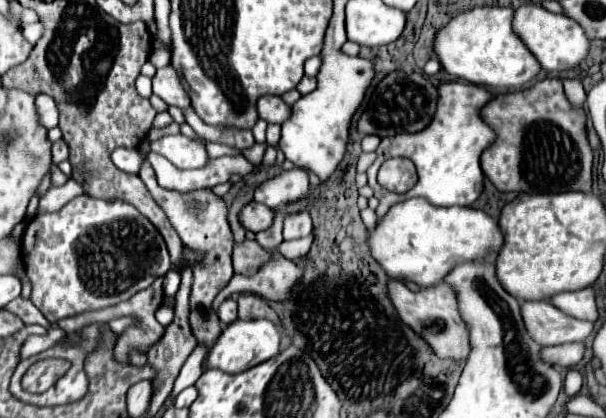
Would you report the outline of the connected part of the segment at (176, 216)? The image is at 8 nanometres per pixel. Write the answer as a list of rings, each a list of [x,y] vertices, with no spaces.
[[[139,148],[139,154],[143,158],[139,178],[145,182],[147,190],[155,198],[155,202],[165,210],[171,226],[181,236],[183,244],[187,248],[191,248],[193,252],[201,254],[201,262],[197,262],[193,268],[193,290],[191,290],[191,298],[189,298],[189,308],[191,308],[189,310],[189,326],[191,326],[191,332],[193,332],[197,344],[205,344],[209,350],[215,344],[215,340],[219,338],[219,334],[223,332],[223,324],[219,322],[219,316],[213,310],[213,300],[227,286],[227,282],[233,276],[233,266],[231,266],[233,232],[227,222],[227,206],[211,190],[195,190],[195,192],[179,194],[179,192],[161,188],[157,184],[155,170],[151,168],[151,164],[147,160],[147,154],[141,148]]]

